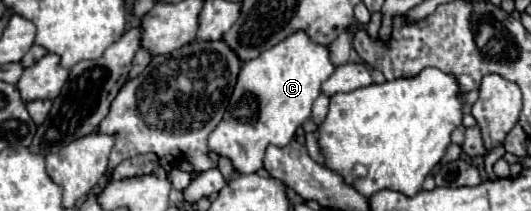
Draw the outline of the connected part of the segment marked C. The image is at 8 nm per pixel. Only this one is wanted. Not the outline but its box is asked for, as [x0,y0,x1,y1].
[208,30,334,174]

